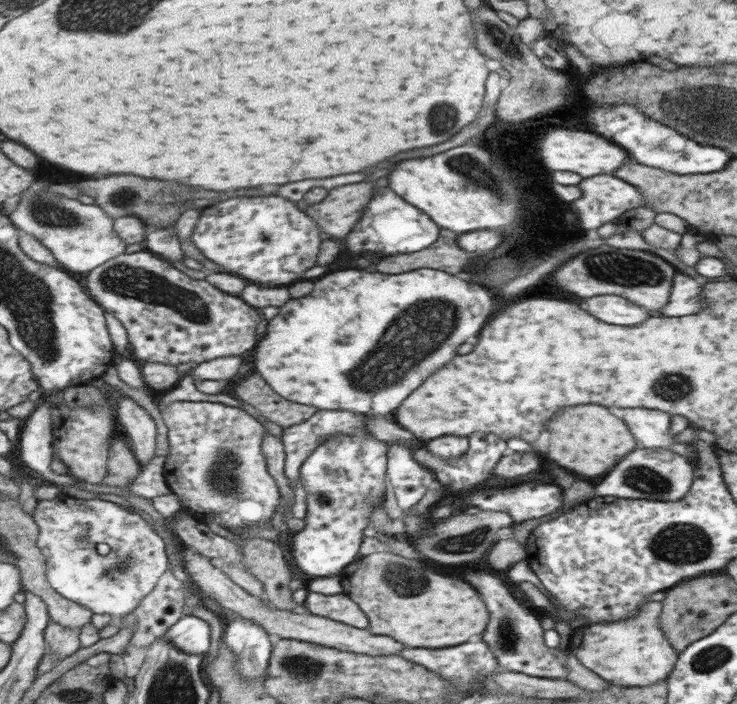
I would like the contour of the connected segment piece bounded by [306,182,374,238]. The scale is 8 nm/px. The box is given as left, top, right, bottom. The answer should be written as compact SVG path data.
M362 182L362 184L346 184L340 188L330 190L330 194L310 206L306 212L322 224L322 230L330 236L344 238L356 220L360 218L366 202L374 196L374 184L372 182Z

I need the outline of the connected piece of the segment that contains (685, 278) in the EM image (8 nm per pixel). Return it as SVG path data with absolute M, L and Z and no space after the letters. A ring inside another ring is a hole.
M676 269L668 302L661 308L664 316L686 316L707 306L701 298L704 284Z

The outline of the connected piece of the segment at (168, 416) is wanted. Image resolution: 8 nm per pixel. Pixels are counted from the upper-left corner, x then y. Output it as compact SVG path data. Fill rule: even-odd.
M176 402L163 410L162 415L169 427L165 475L173 492L181 496L184 509L204 522L212 520L232 532L258 527L255 536L275 540L277 533L271 520L282 498L265 453L266 426L246 410L220 402Z

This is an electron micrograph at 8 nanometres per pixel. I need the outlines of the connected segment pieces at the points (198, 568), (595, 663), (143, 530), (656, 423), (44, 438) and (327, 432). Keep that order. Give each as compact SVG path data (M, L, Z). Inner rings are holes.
M186 546L181 550L183 565L191 581L195 581L204 593L204 596L212 598L220 606L228 611L234 611L248 620L254 620L256 624L264 626L270 636L278 636L280 639L291 639L312 644L321 644L344 652L356 652L367 656L399 655L404 650L404 644L396 642L388 636L374 636L368 629L358 629L352 626L335 622L334 620L307 614L295 614L292 611L276 609L268 600L260 596L252 595L240 583L237 583L223 568L217 567L213 560L199 554L194 547Z
M646 602L640 612L628 620L580 627L573 633L568 650L584 668L611 685L646 687L666 681L674 672L678 652L660 629L660 614L662 602Z
M62 493L54 500L39 500L34 512L41 525L39 544L49 561L49 581L54 591L68 600L90 608L94 614L110 614L115 621L123 621L126 615L137 612L145 598L157 588L159 580L170 568L166 552L166 540L156 533L152 524L116 502L108 500L71 497ZM98 544L109 544L112 552L108 555L98 552Z
M625 408L622 412L630 432L637 437L638 448L669 448L686 458L694 458L695 448L678 443L670 434L670 414L649 408Z
M50 402L44 403L36 407L36 411L28 418L27 425L19 434L22 458L28 467L42 474L43 479L46 478L54 484L72 486L80 480L69 473L58 474L50 465L50 461L56 458L56 434L52 426L52 414L56 407Z
M319 410L303 423L285 428L283 430L283 435L281 436L286 451L284 472L288 477L288 480L291 480L291 487L293 489L296 488L296 483L299 481L299 468L302 466L302 463L306 458L310 456L310 453L315 449L315 446L319 445L325 438L338 433L372 437L365 427L366 417L372 416L346 410Z

